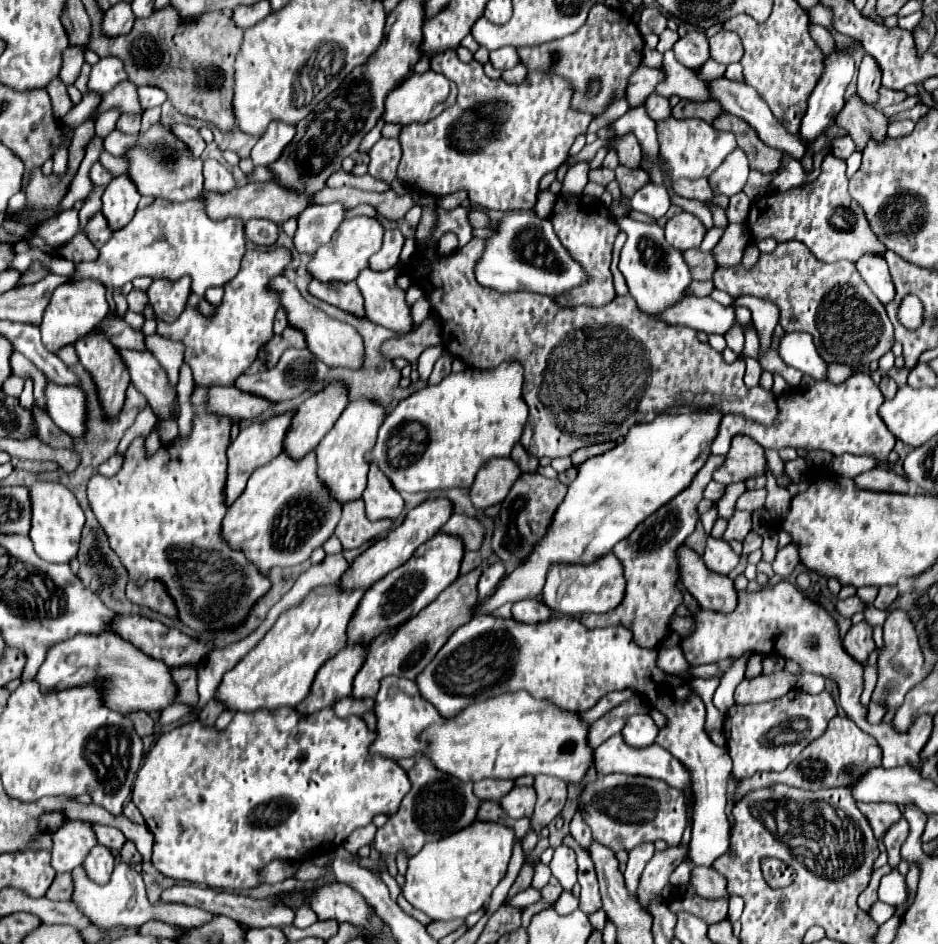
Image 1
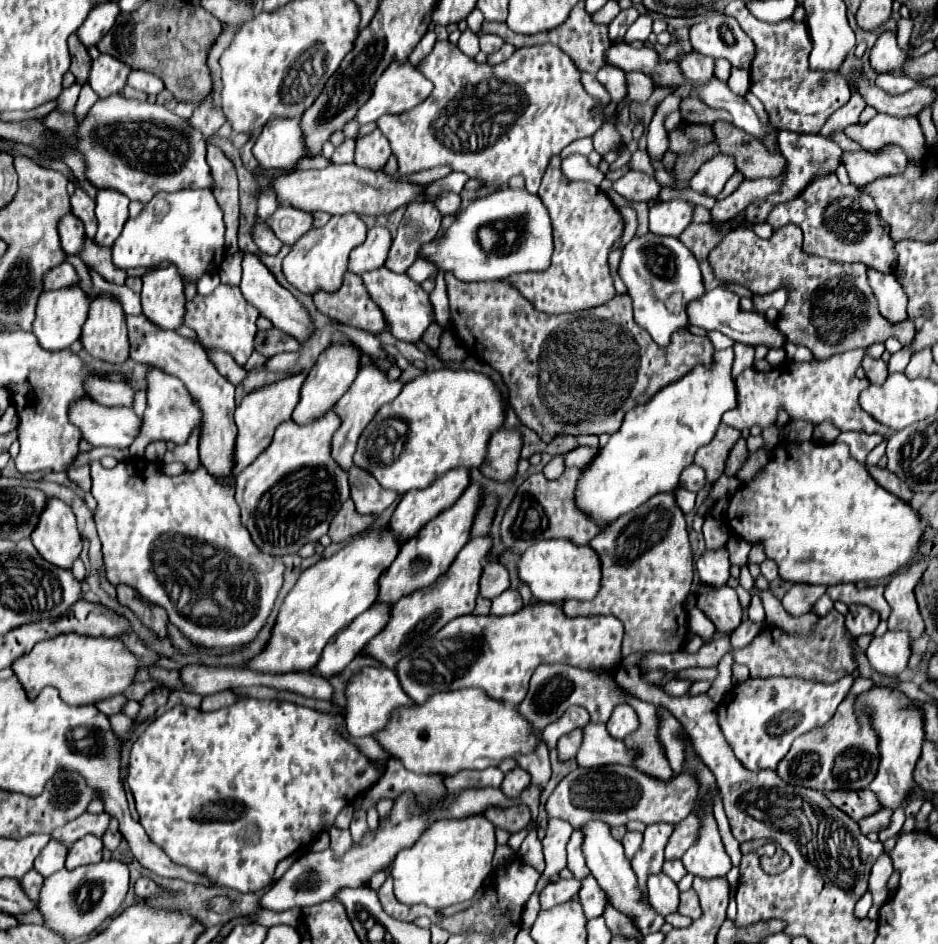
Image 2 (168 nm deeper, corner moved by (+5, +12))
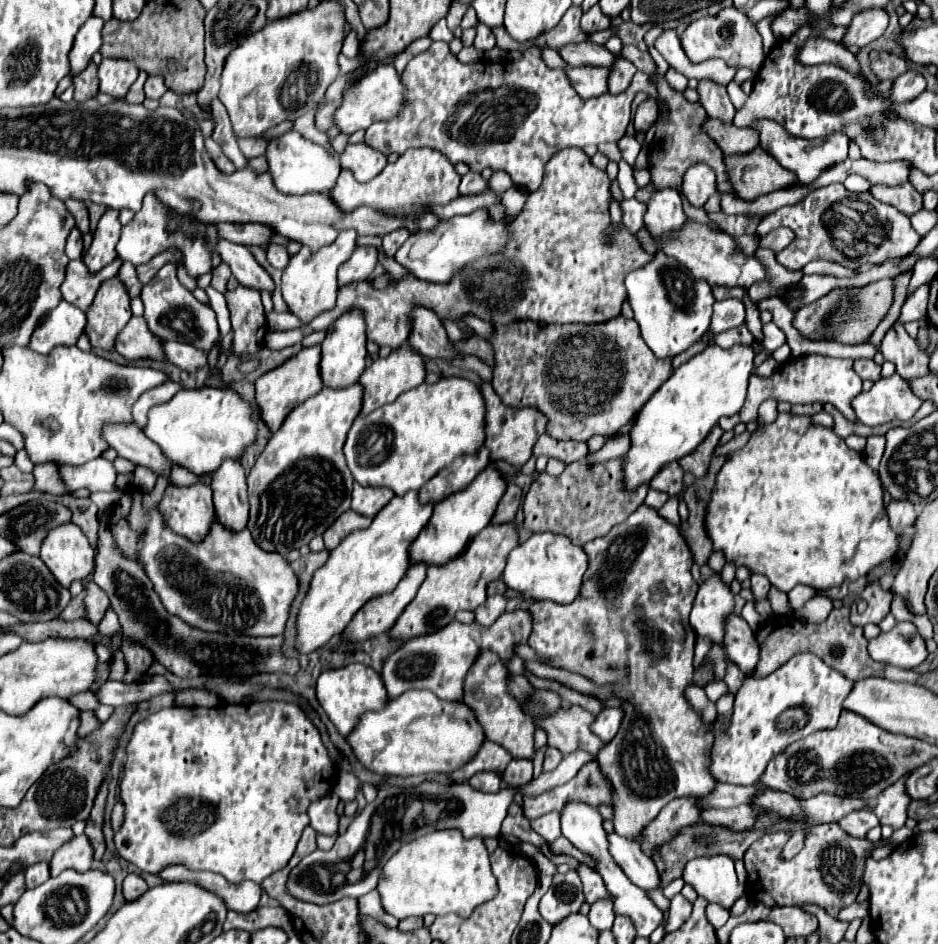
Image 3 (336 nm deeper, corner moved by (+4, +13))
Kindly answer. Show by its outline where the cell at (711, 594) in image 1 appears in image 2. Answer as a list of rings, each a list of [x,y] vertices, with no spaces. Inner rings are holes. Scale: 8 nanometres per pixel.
[[[729,585],[721,589],[701,587],[697,593],[701,593],[697,595],[699,597],[697,607],[713,621],[719,633],[733,633],[739,627],[743,609],[737,601],[735,589],[731,589]]]

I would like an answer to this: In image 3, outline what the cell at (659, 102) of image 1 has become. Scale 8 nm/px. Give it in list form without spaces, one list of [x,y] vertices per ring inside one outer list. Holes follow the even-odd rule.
[[[618,58],[618,64],[610,70],[610,80],[608,80],[608,92],[610,94],[620,94],[626,92],[626,88],[632,82],[632,76],[636,74],[636,66],[628,62],[626,58]]]

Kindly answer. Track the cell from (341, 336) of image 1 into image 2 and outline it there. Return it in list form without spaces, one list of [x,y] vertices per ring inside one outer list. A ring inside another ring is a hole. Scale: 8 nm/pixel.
[[[243,253],[243,261],[241,261],[241,267],[243,267],[243,277],[241,277],[241,283],[239,283],[239,289],[243,293],[243,297],[259,309],[259,313],[263,317],[267,317],[277,329],[297,337],[299,341],[303,341],[309,333],[309,313],[301,307],[301,303],[297,303],[297,299],[277,283],[277,279],[273,277],[273,273],[259,261],[257,255],[253,253]]]

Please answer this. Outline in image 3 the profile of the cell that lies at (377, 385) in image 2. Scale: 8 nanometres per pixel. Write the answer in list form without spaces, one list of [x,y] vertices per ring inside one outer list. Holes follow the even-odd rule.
[[[402,346],[398,350],[392,350],[390,356],[378,358],[372,362],[370,368],[360,376],[358,384],[364,388],[364,398],[362,398],[362,416],[368,416],[376,408],[394,402],[402,392],[412,390],[424,382],[426,370],[424,370],[424,358],[412,350],[410,346]]]

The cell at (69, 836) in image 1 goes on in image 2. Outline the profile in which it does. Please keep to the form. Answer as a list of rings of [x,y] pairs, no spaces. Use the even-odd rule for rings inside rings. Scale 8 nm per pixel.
[[[49,841],[49,845],[41,851],[41,857],[37,857],[33,869],[37,873],[41,873],[43,877],[49,877],[65,867],[65,855],[67,855],[65,845],[57,843],[57,841]]]

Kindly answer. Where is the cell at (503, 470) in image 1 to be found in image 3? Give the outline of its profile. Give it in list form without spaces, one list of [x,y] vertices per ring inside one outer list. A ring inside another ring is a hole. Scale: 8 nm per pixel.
[[[482,380],[482,394],[486,400],[486,442],[484,446],[490,450],[492,460],[504,460],[510,466],[522,468],[528,458],[532,456],[532,446],[536,444],[538,436],[546,432],[546,416],[536,408],[508,408],[502,404],[498,394],[494,392],[492,384]]]

